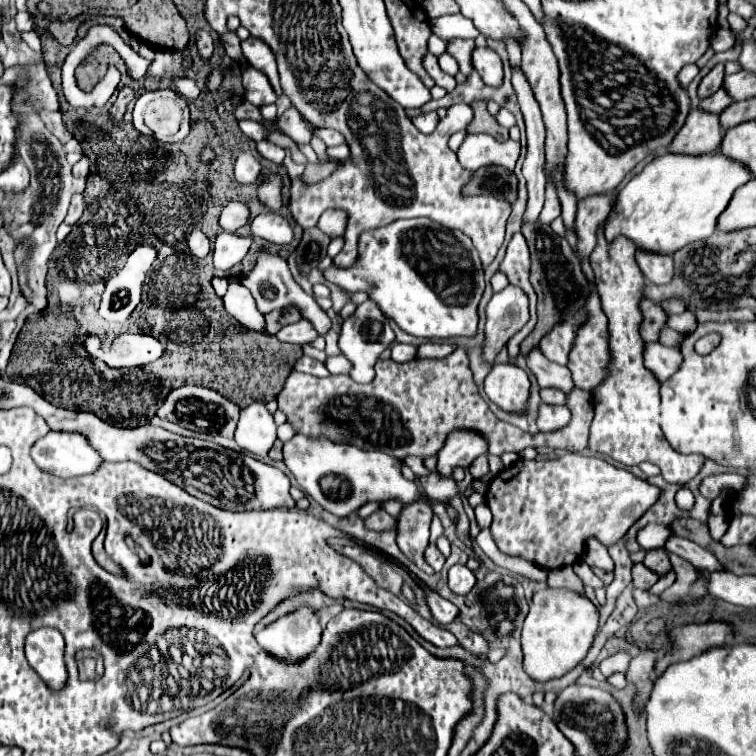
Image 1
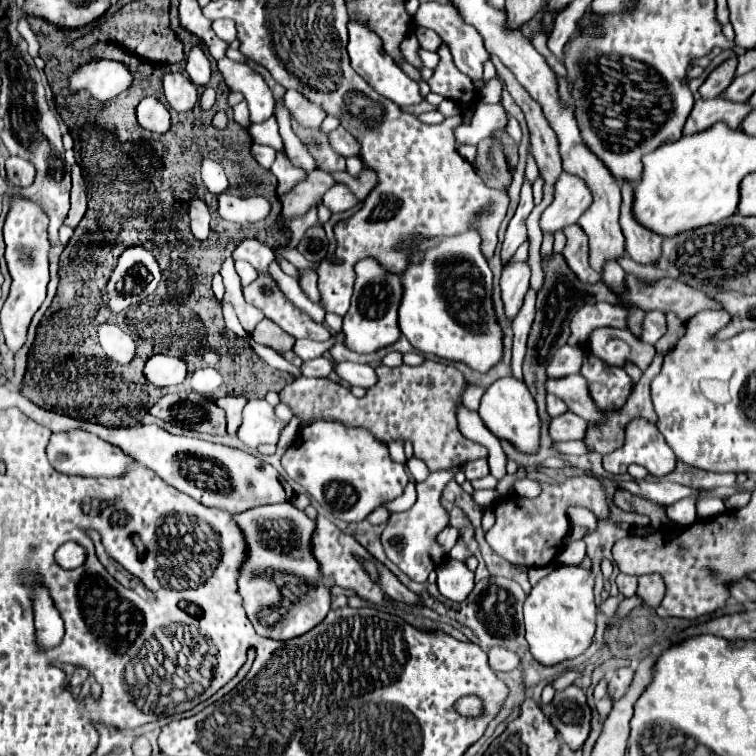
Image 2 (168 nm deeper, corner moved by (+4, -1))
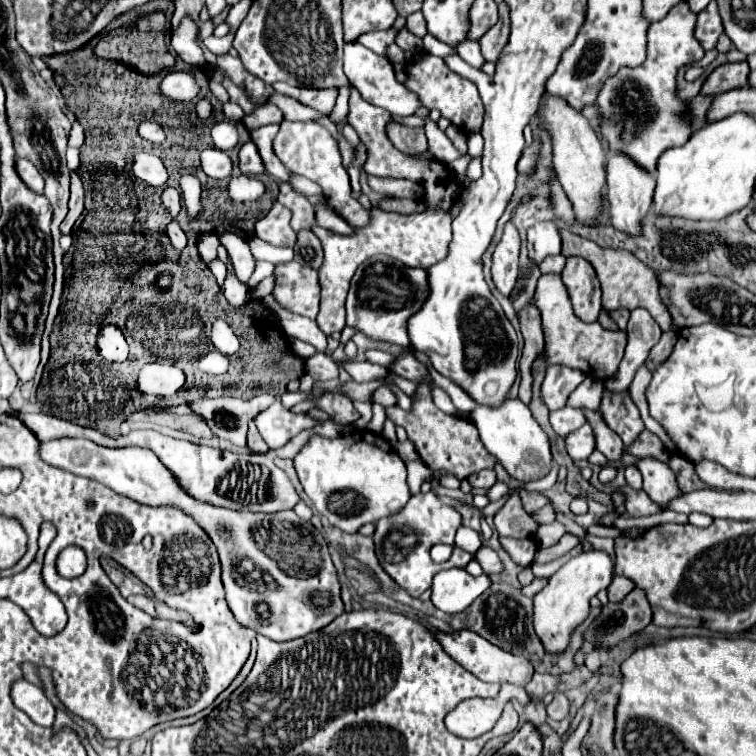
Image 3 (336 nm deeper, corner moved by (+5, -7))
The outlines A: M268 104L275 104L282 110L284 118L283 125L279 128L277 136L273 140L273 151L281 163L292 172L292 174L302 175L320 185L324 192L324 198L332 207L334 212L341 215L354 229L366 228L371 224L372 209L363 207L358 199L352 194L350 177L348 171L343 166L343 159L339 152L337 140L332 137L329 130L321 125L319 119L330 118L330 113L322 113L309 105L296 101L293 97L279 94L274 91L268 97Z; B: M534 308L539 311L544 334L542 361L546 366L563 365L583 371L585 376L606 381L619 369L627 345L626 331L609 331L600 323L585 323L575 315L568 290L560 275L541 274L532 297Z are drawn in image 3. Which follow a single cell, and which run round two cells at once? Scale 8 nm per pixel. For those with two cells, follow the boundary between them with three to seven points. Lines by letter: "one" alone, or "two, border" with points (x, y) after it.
A: two, border (284, 120), (307, 119), (317, 122)
B: one

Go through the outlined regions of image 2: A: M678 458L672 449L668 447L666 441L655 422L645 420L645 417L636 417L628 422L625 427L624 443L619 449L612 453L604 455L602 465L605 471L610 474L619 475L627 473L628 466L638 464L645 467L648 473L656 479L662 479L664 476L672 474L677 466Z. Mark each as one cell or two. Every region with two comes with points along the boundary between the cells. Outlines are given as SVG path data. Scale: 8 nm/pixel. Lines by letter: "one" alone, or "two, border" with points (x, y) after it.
A: one

